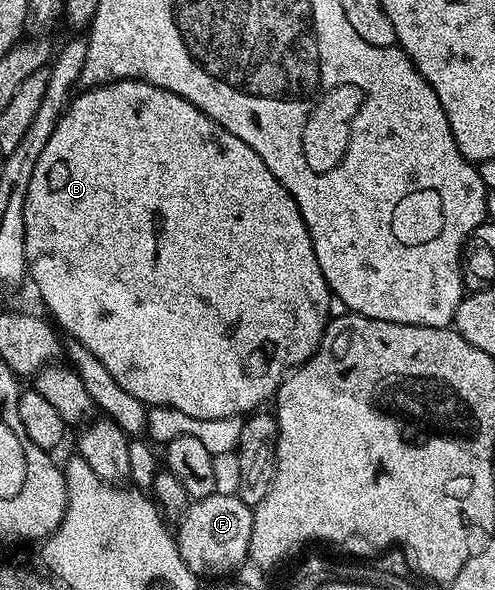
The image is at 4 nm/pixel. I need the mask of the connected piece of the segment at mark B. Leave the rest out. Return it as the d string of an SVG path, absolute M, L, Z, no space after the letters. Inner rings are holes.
M114 80L111 84L99 84L96 88L88 88L79 91L77 95L67 104L65 112L58 120L56 130L52 130L52 138L44 146L40 159L36 162L36 170L32 170L32 182L28 182L28 198L24 198L24 250L26 251L26 267L29 279L34 279L34 284L38 287L38 292L42 295L42 300L46 303L46 308L51 312L53 323L67 337L79 340L100 362L104 362L108 374L128 390L137 400L141 400L147 406L161 406L163 408L175 408L180 410L180 414L188 414L192 418L232 418L239 414L249 414L261 409L266 399L273 397L277 393L278 387L286 379L288 373L303 364L312 353L316 352L322 344L322 336L326 332L326 326L331 319L330 300L332 304L332 293L324 274L320 270L320 262L316 262L316 250L312 250L312 238L308 234L308 226L304 226L304 218L288 190L280 186L276 174L264 166L264 158L252 150L236 134L228 134L224 126L220 126L208 114L204 114L192 102L188 102L182 96L172 94L155 84L149 84L146 80Z

